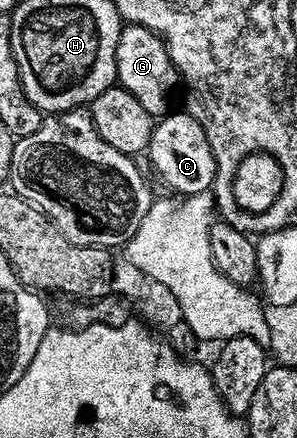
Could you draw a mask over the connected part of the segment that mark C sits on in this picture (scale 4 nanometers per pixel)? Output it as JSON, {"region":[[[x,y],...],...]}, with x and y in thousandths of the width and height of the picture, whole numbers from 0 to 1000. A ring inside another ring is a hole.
{"region":[[[603,251],[549,265],[515,288],[492,356],[508,372],[508,388],[529,390],[542,413],[572,434],[596,436],[596,447],[680,445],[710,429],[727,409],[721,349],[707,340],[707,322],[694,322],[680,285],[667,285],[667,276],[653,276],[630,251]]]}

